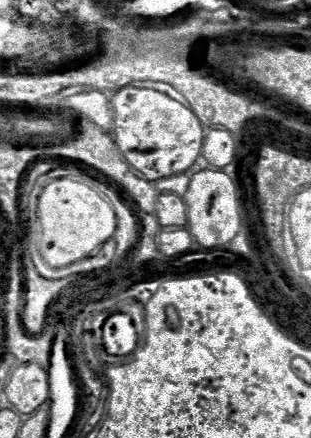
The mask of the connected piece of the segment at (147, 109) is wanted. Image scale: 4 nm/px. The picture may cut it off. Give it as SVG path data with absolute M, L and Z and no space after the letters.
M129 86L115 91L112 103L115 140L125 161L137 173L158 182L167 177L188 175L198 168L202 162L207 128L184 102L162 88Z

